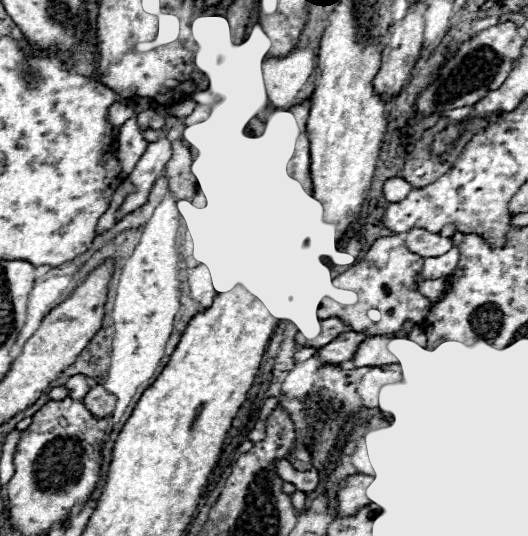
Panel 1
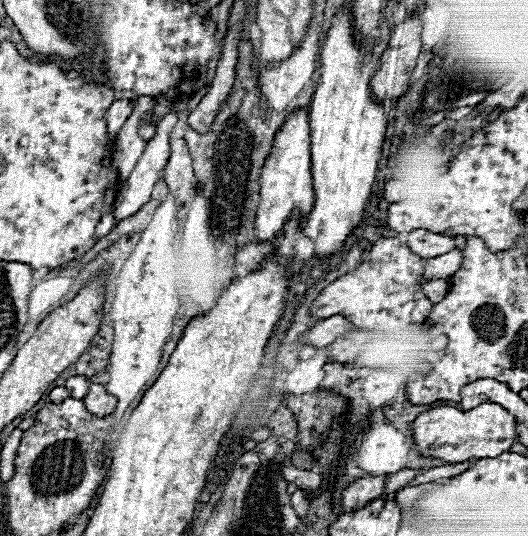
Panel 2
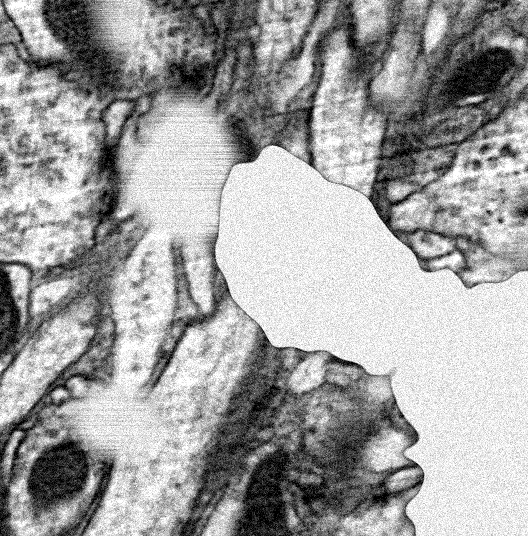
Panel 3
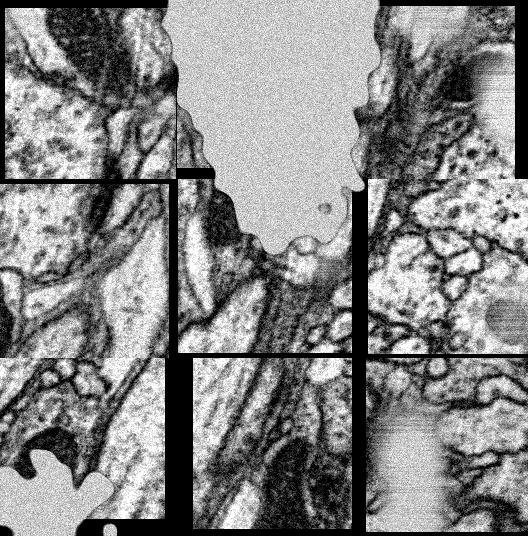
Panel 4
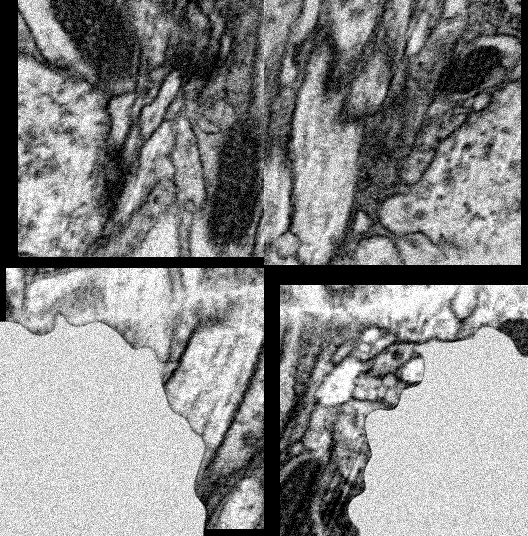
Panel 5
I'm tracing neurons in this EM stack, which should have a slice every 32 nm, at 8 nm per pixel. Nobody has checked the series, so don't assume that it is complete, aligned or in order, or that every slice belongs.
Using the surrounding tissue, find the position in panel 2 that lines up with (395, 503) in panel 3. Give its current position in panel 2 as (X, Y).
(395, 503)

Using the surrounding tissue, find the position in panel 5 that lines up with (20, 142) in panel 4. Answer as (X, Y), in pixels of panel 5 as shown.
(23, 125)

